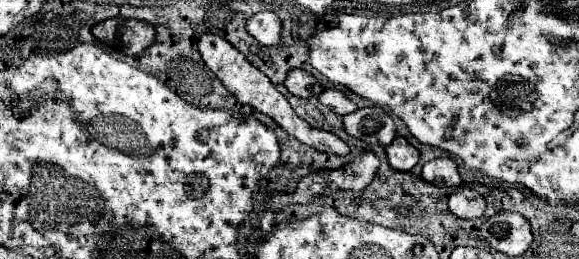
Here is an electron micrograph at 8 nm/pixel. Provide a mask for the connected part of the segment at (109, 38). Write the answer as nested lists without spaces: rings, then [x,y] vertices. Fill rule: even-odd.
[[[105,19],[93,27],[93,37],[125,55],[137,55],[155,41],[155,27],[137,19]]]

